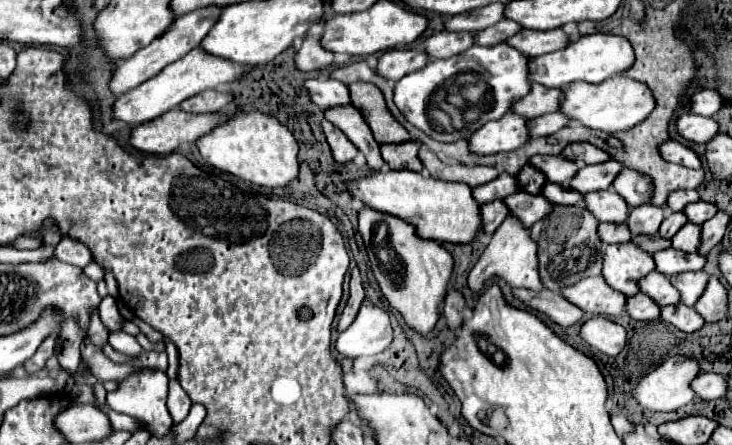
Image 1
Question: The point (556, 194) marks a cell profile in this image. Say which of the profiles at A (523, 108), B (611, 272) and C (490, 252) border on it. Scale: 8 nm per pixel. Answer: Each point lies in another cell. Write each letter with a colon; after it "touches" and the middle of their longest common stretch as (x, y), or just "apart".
A: apart
B: apart
C: apart

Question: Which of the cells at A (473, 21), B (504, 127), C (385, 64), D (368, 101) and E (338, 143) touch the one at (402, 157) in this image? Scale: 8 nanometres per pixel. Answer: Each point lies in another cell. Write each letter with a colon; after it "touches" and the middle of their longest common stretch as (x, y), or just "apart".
A: apart
B: apart
C: apart
D: touches (395, 143)
E: apart

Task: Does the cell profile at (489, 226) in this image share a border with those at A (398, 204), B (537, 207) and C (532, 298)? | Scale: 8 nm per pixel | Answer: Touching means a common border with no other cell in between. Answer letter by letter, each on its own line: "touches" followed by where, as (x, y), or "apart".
A: touches (480, 217)
B: touches (506, 207)
C: apart

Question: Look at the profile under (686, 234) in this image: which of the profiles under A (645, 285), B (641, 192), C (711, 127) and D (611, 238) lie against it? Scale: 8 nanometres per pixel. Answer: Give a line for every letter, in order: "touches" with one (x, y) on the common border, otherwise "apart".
A: apart
B: apart
C: apart
D: apart

